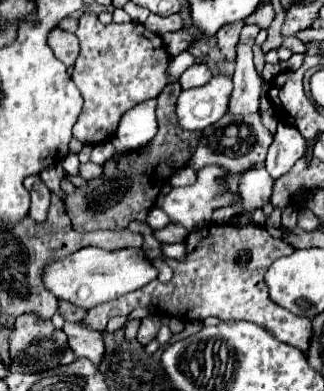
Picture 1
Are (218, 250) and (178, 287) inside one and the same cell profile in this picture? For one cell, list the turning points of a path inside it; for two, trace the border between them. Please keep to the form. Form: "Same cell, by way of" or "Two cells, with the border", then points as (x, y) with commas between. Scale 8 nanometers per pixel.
Same cell, by way of (189, 269)

